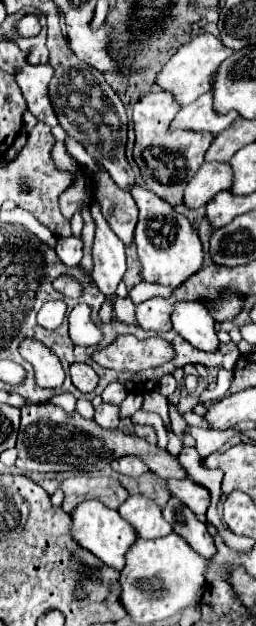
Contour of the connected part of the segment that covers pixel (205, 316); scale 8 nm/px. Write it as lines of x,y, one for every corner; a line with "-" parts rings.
176,303
172,307
172,329
202,351
216,351
220,341
214,331
214,319
204,303

